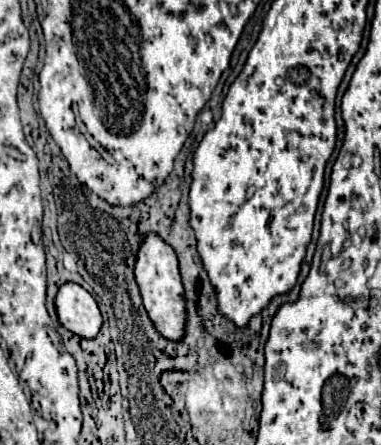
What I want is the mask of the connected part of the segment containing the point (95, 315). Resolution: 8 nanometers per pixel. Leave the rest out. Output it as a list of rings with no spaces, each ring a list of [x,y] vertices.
[[[66,283],[58,289],[56,313],[60,323],[82,339],[94,339],[102,327],[96,299],[76,283]]]

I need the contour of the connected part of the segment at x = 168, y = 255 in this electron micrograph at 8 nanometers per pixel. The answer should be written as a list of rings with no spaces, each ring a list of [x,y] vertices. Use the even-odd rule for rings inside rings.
[[[146,233],[138,255],[134,263],[134,275],[136,283],[140,287],[140,295],[144,301],[144,307],[154,323],[154,327],[166,337],[166,339],[180,339],[184,333],[184,321],[186,321],[186,307],[184,307],[184,289],[178,273],[178,259],[174,249],[158,235],[158,233]]]

